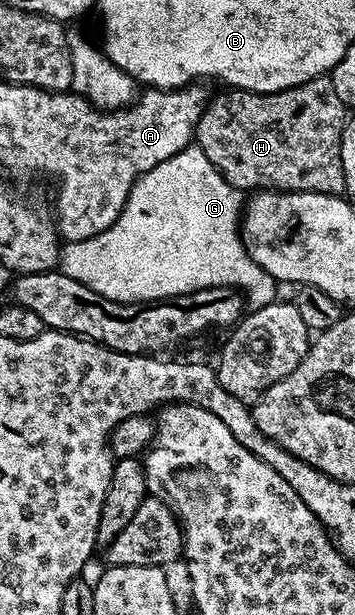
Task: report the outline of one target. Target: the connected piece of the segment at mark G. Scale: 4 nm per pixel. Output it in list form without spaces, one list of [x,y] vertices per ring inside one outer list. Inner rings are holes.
[[[193,144],[150,168],[134,184],[118,220],[98,236],[63,247],[59,269],[66,276],[86,284],[98,296],[115,302],[158,302],[202,288],[233,286],[244,295],[252,310],[277,301],[278,283],[252,257],[242,237],[242,194],[233,188],[206,160],[200,147]]]

